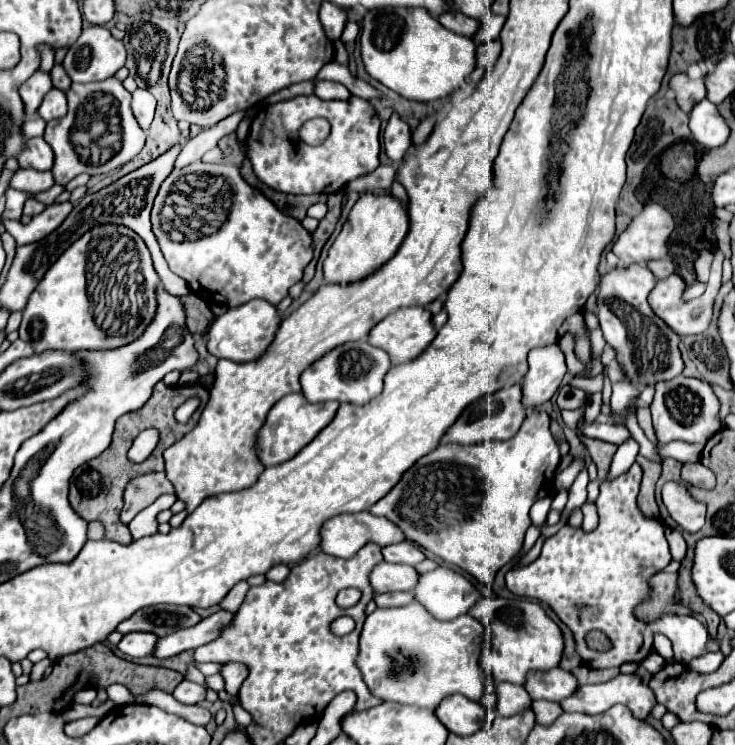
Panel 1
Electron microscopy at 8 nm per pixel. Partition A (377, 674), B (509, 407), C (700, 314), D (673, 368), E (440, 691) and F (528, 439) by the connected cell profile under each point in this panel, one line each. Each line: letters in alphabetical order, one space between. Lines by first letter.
A E
B
C
D
F

